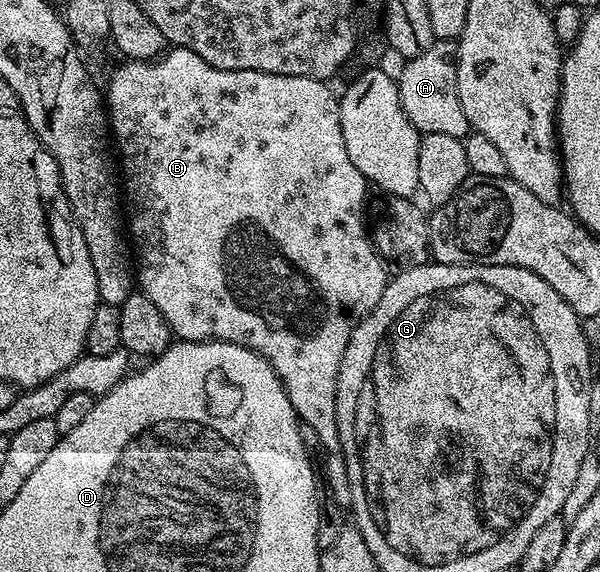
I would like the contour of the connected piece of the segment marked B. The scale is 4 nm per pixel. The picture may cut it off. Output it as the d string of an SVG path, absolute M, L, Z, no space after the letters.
M172 47L154 61L130 61L125 60L124 65L120 65L112 73L112 78L106 85L106 108L110 122L110 133L114 138L115 148L118 150L118 165L122 170L122 189L126 194L126 225L130 230L131 240L134 242L134 257L138 262L138 289L146 294L150 303L162 311L162 319L171 327L173 334L182 341L232 341L236 345L245 345L248 349L253 349L258 355L265 357L270 363L272 370L280 377L280 382L284 385L286 395L290 403L296 409L296 415L306 426L307 432L320 440L320 445L324 448L324 473L322 469L322 481L328 484L327 492L336 500L336 504L341 507L351 506L352 492L350 491L350 479L346 475L346 459L342 451L342 443L338 435L338 415L336 414L336 392L338 391L338 371L342 367L342 355L346 355L346 343L350 343L350 335L354 327L371 311L378 299L382 299L382 291L388 286L390 273L384 270L384 265L380 262L380 257L376 254L376 249L372 246L372 241L368 238L368 229L364 226L364 217L360 212L364 209L364 196L370 190L369 182L364 180L362 171L354 167L354 162L350 160L350 155L346 152L346 139L342 139L342 123L340 122L340 103L337 94L331 93L325 82L315 81L309 77L291 77L290 75L270 75L262 71L226 71L225 69L215 69L206 63L194 51Z

